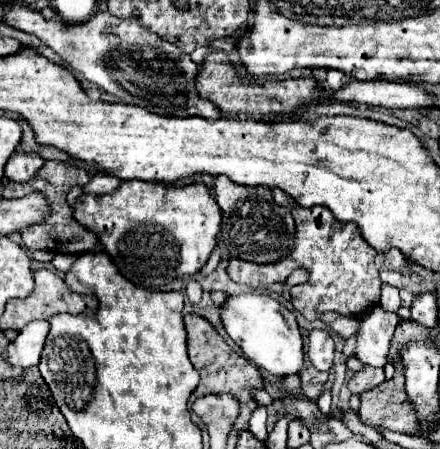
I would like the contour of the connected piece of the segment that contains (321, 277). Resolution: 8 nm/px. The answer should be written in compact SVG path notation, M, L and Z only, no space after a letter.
M273 188L273 200L281 206L287 206L293 212L295 220L295 244L293 252L289 252L287 260L277 264L249 264L245 260L229 258L227 274L233 282L245 284L253 290L263 290L273 282L285 282L289 274L297 268L305 268L309 272L309 280L305 284L291 288L291 304L299 310L307 320L317 320L321 312L337 312L347 318L359 318L373 304L377 304L377 274L383 268L401 270L407 268L407 258L397 252L377 252L371 248L361 232L357 232L355 224L341 224L325 206L301 208L289 194Z

